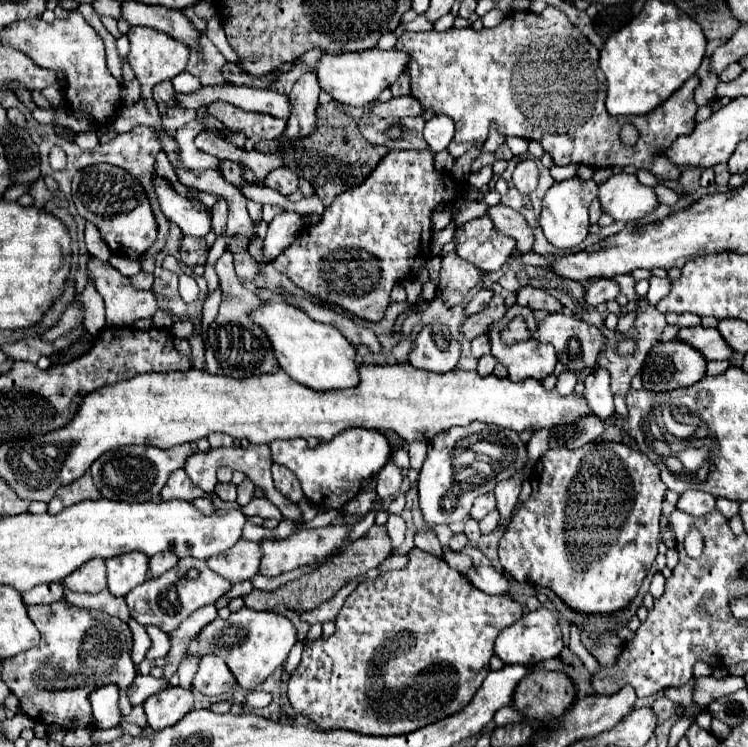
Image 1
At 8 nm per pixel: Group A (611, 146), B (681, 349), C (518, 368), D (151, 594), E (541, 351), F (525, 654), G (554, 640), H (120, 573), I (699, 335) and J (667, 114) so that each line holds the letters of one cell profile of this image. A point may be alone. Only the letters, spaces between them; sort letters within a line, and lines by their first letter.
A J
B
C E
D
F G
H
I

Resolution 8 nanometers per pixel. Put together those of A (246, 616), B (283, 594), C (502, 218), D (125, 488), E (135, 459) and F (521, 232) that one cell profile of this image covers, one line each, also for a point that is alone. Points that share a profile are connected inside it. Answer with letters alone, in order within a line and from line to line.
A
B
C F
D E

